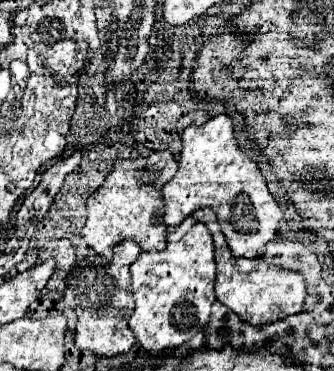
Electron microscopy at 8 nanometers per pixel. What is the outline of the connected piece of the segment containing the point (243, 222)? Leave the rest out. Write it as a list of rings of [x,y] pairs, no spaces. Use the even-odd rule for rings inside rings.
[[[221,114],[203,126],[189,126],[183,130],[181,140],[183,152],[179,170],[163,186],[163,200],[167,206],[165,224],[169,228],[177,228],[195,210],[211,208],[217,214],[231,254],[261,258],[265,254],[265,246],[279,234],[283,212],[267,190],[267,182],[261,176],[259,166],[239,150],[231,118]]]

